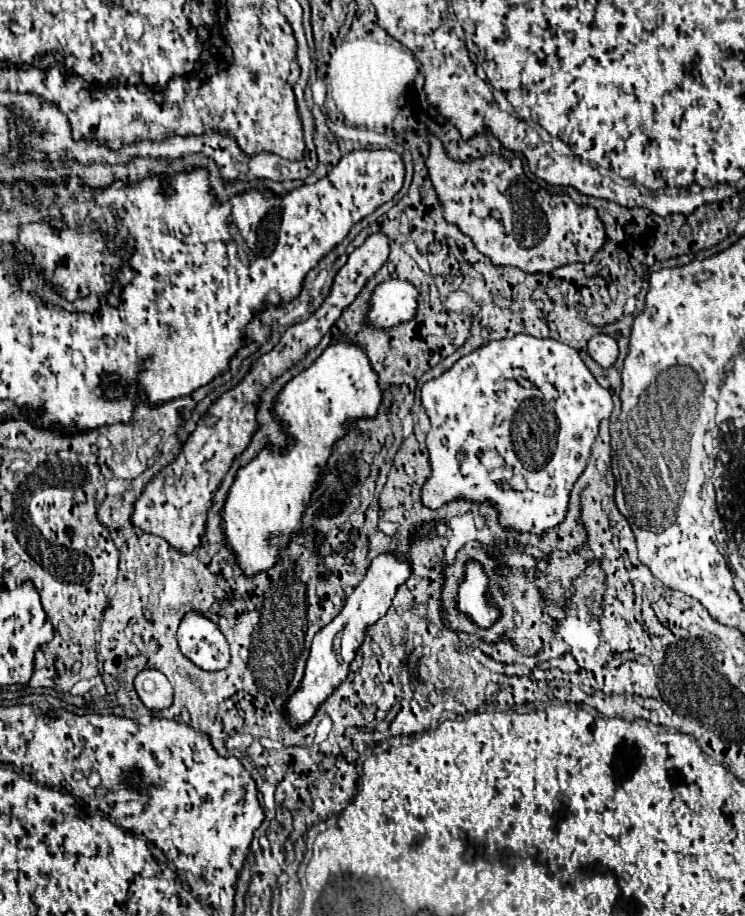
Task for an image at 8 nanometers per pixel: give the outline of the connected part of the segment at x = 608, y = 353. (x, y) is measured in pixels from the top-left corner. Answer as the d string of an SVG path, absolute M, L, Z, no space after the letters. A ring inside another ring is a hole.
M605 333L595 335L589 341L589 355L601 365L601 367L611 367L617 361L617 341Z

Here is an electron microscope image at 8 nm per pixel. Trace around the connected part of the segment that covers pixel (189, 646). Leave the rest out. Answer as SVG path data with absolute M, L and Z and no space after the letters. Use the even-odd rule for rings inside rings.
M189 611L179 627L181 653L205 671L219 671L229 665L229 643L221 629L199 611Z

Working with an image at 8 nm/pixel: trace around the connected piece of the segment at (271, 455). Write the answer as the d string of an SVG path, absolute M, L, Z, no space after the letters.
M345 341L327 347L307 371L281 389L275 415L287 423L285 431L293 437L293 443L285 451L265 447L247 467L239 469L221 515L227 543L245 575L275 565L277 551L301 527L301 515L311 489L317 487L319 469L327 465L333 443L343 437L345 421L377 415L381 397L377 375L365 353Z

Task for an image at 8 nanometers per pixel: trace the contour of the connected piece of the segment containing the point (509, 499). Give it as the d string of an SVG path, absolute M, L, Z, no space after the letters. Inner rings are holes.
M519 333L513 339L489 341L461 357L451 369L421 387L421 403L431 421L425 441L431 475L421 487L421 503L429 509L439 509L459 499L491 503L503 529L519 533L531 531L535 535L543 535L547 529L563 523L569 493L587 467L599 423L613 411L611 393L595 381L573 347L555 339L535 339L525 333ZM545 383L551 383L557 389L557 399L543 399L541 389ZM483 451L491 451L495 461L483 461Z

